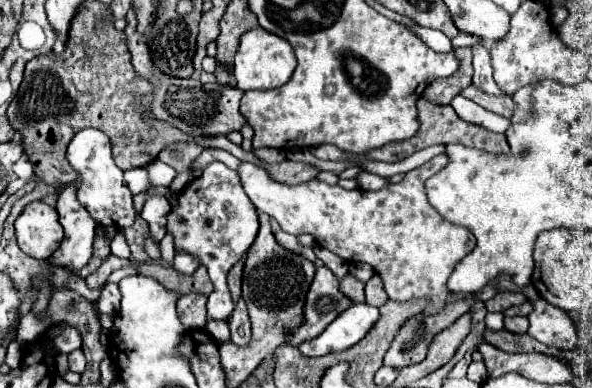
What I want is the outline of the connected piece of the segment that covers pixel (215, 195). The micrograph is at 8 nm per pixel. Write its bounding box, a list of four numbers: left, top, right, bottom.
[167,161,257,321]

